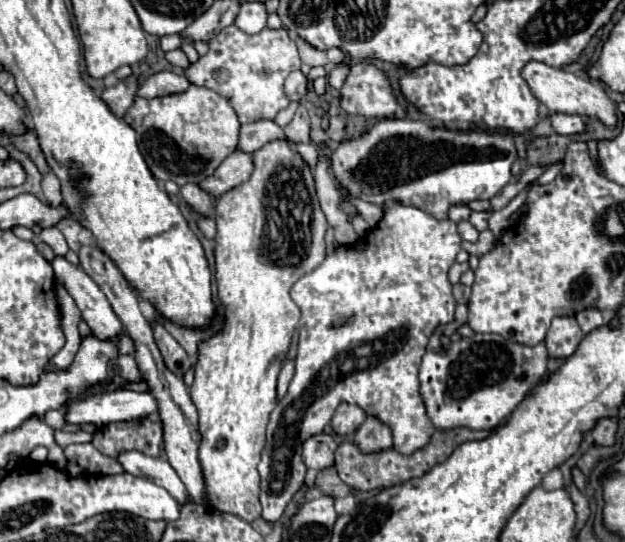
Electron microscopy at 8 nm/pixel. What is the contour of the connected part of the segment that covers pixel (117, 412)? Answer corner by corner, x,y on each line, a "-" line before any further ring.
118,389
118,391
104,391
86,395
76,399
68,405
66,421
68,423
94,423
96,427
114,423
114,421
128,421
128,419
142,419
158,411
156,397
140,391

